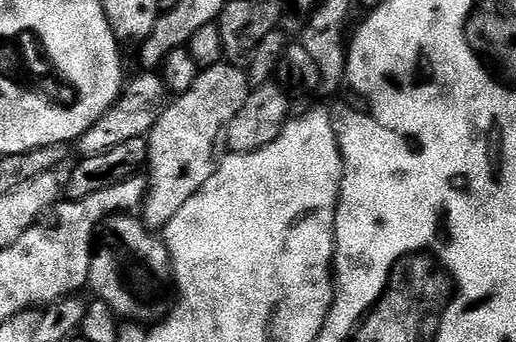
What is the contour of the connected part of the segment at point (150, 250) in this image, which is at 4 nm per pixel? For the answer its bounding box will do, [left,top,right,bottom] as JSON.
[89,213,176,325]

